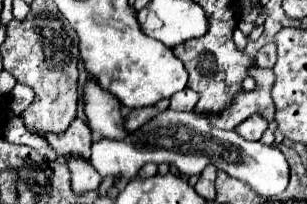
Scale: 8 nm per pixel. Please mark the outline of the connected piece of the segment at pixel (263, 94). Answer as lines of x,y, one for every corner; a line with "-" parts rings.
253,68
253,80
255,80
255,90
241,90
239,94
233,96
231,106
215,112
215,114
205,114
193,110
193,114
209,120
213,126
223,128
223,130
233,130
237,124
247,120
251,114
263,116
267,122
271,122
275,114
275,106
271,102
271,86
273,86
273,70
271,68

